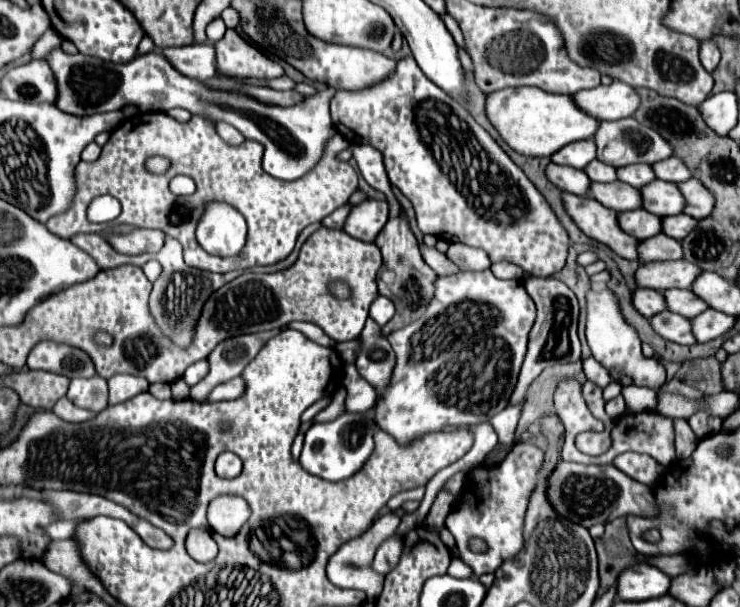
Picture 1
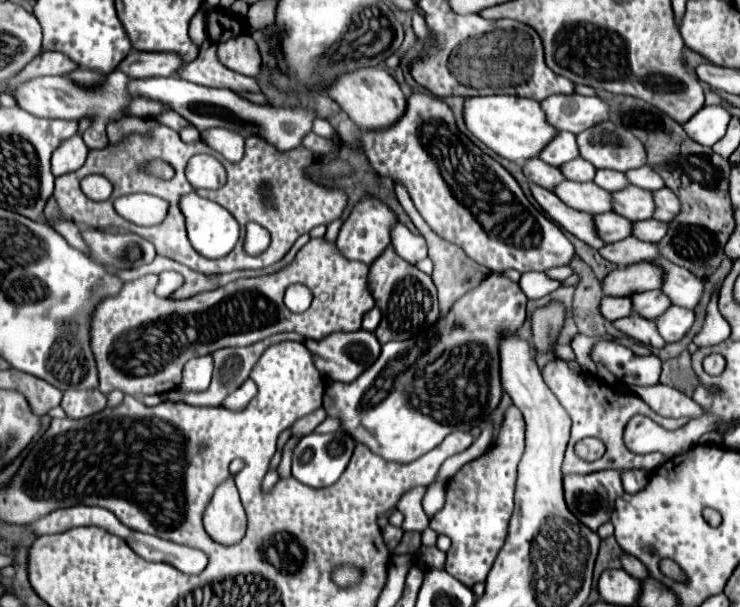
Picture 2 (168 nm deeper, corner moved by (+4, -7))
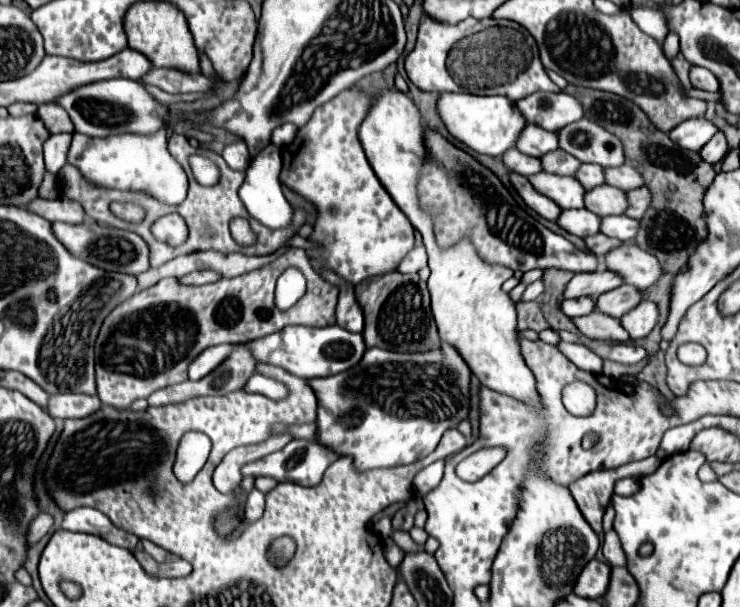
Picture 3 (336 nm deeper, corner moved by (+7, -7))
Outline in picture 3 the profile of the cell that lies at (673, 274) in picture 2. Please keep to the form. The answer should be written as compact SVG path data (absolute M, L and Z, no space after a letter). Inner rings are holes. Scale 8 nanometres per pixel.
M622 242L622 246L608 252L604 260L612 272L620 272L620 276L624 276L624 282L636 286L638 290L652 286L662 274L658 260L640 250L634 242Z

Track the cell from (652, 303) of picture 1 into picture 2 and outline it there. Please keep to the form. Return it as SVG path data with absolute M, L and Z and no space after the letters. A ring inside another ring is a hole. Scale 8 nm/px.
M607 296L601 302L601 314L609 320L619 320L619 318L627 318L633 314L633 304L631 298L613 298Z

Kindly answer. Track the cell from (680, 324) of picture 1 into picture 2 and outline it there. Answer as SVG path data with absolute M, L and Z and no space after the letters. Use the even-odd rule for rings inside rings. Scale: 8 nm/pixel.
M639 314L627 316L627 318L617 320L613 324L621 332L625 332L627 336L639 340L645 346L651 346L651 348L663 348L663 346L667 346L667 342L663 340L663 336L659 336L659 330L655 328L655 322L647 320L647 318L641 318Z

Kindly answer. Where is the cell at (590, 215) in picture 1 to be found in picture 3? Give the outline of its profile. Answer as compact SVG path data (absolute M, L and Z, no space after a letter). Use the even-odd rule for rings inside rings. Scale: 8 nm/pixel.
M510 172L508 176L510 176L512 186L516 188L516 192L520 194L520 198L524 200L524 204L526 204L528 208L532 208L536 214L540 214L542 218L552 220L552 222L560 216L562 210L560 210L550 198L538 194L538 192L532 188L532 184L528 182L528 178L524 178L524 176L516 174L516 172Z

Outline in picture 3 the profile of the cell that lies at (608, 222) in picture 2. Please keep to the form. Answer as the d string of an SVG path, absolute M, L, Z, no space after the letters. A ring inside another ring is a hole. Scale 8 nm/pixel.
M572 208L572 210L562 210L560 220L556 220L556 224L562 230L566 230L568 234L586 238L586 236L592 236L600 230L600 216L592 214L586 208L580 208L580 210Z

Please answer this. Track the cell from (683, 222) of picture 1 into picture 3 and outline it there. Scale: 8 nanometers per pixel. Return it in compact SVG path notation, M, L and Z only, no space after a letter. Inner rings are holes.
M604 216L600 220L600 232L610 238L628 242L628 240L634 240L638 232L638 222L628 216L608 216L608 218Z

